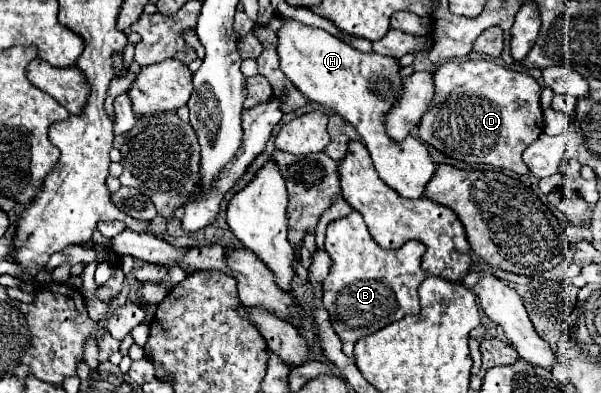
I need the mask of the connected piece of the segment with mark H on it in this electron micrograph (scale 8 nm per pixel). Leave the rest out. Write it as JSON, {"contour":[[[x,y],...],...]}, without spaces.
{"contour":[[[280,17],[282,27],[278,31],[278,57],[284,75],[296,85],[308,99],[332,107],[362,135],[374,167],[380,179],[392,187],[398,195],[408,199],[420,199],[426,183],[432,179],[436,165],[428,155],[422,141],[406,137],[404,141],[392,141],[384,131],[384,113],[398,101],[402,91],[400,65],[394,57],[380,53],[360,53],[348,43],[332,37],[322,29],[302,25],[290,17]]]}

